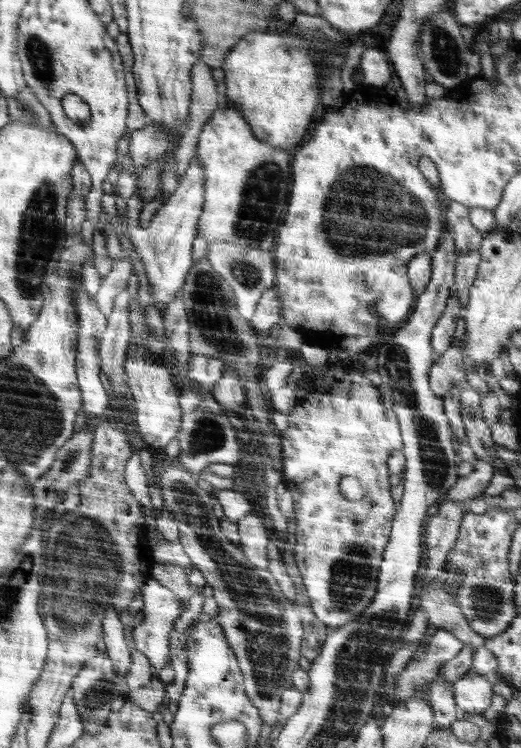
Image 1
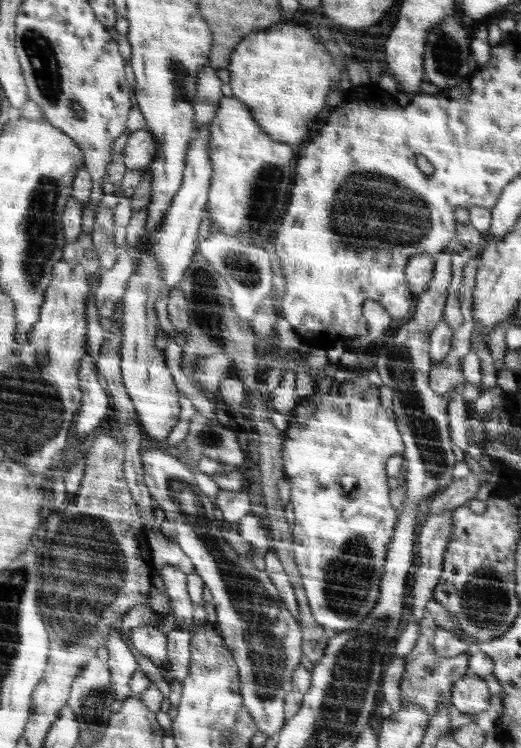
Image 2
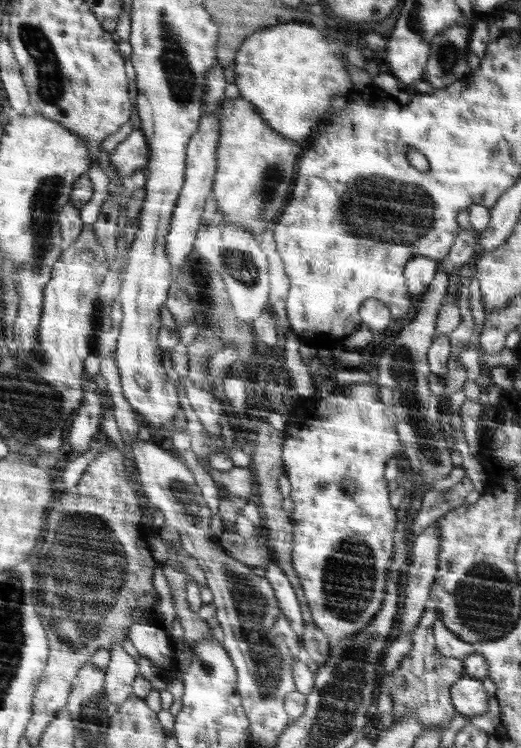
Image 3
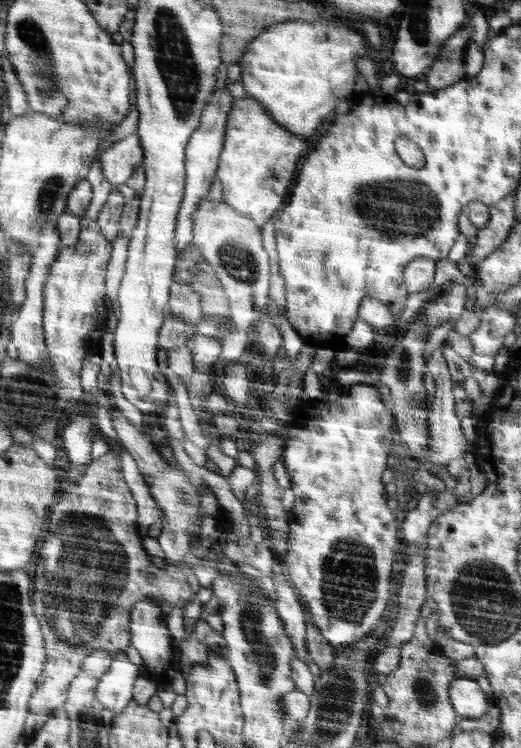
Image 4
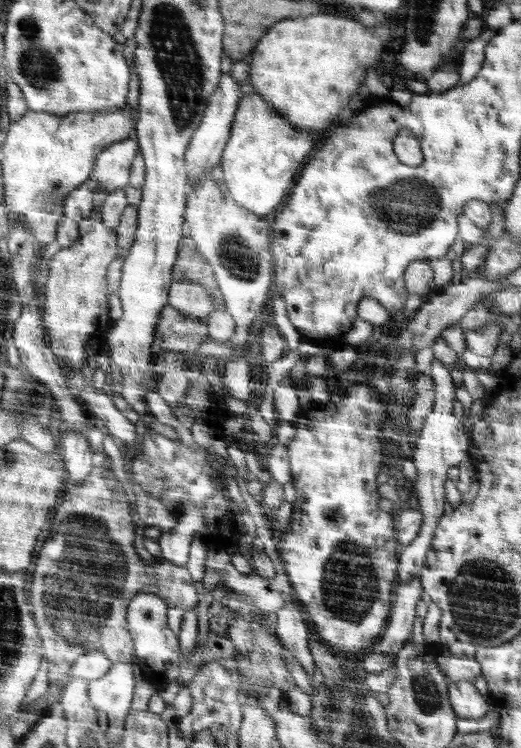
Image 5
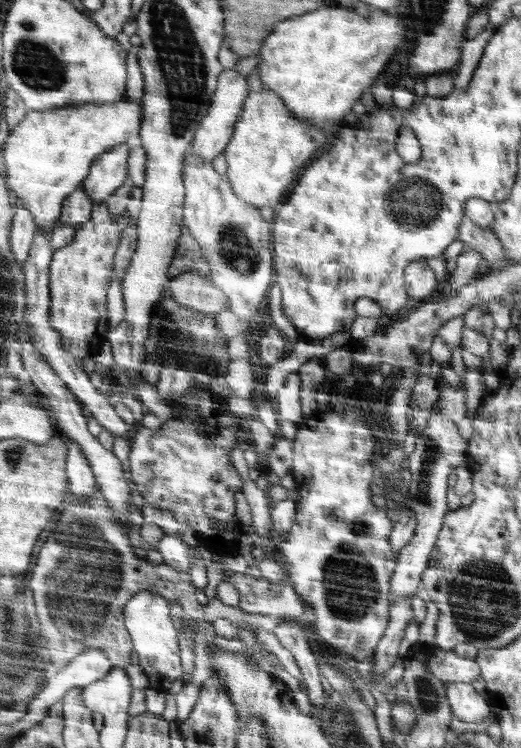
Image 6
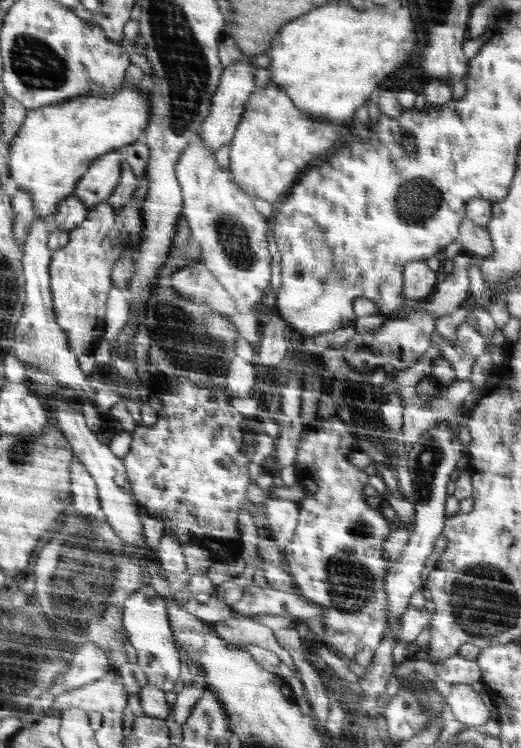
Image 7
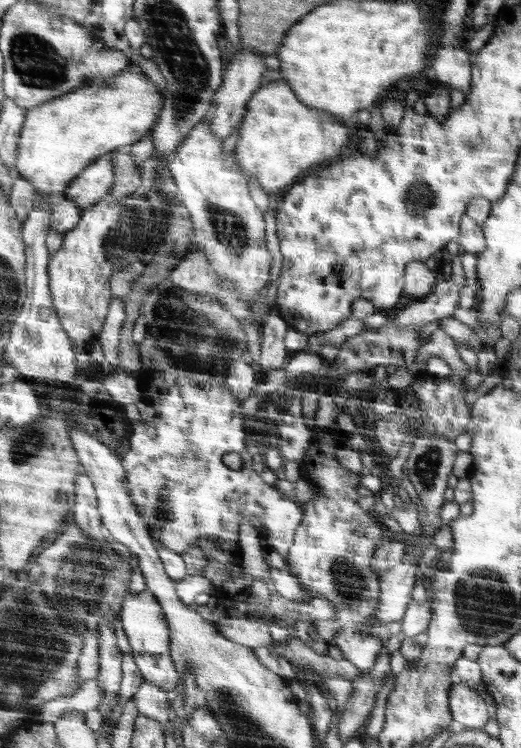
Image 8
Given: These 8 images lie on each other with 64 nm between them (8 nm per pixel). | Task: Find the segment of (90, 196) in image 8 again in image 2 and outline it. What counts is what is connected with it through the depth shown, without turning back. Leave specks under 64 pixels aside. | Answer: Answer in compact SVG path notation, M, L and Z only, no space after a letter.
M145 130L135 131L128 135L122 160L127 170L146 170L158 156L159 141L152 132Z

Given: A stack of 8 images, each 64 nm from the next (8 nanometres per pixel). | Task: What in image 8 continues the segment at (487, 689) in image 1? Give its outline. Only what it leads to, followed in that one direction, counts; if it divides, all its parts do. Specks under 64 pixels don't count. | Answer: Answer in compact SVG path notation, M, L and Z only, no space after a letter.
M452 684L448 694L451 717L466 729L482 729L490 720L484 700L474 692L474 688L468 688L468 684Z

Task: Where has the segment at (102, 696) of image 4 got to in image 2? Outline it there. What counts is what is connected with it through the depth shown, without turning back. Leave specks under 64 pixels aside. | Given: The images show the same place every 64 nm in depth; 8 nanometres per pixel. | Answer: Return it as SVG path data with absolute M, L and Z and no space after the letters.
M120 628L111 629L105 647L109 652L107 663L110 669L111 687L115 694L115 700L122 702L133 695L129 682L134 671L137 670L136 659L122 640Z

